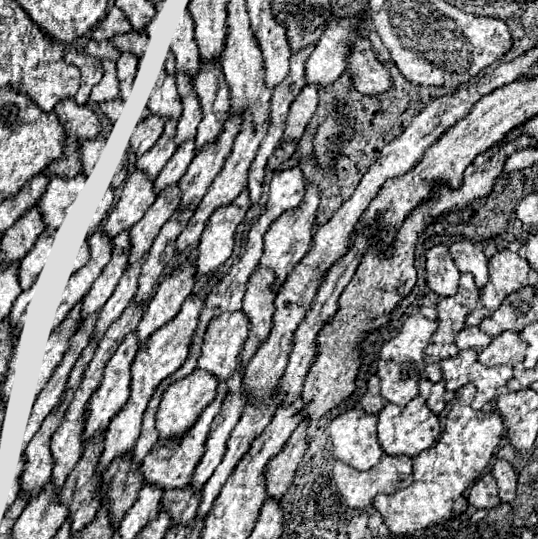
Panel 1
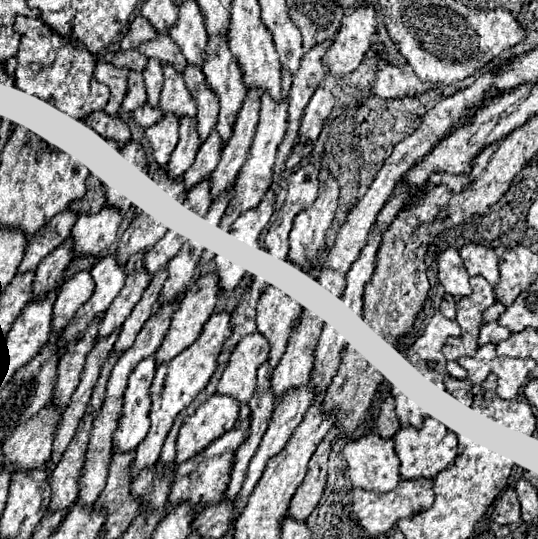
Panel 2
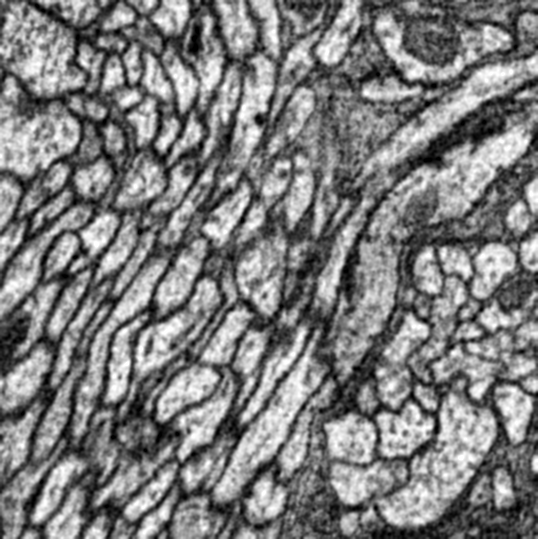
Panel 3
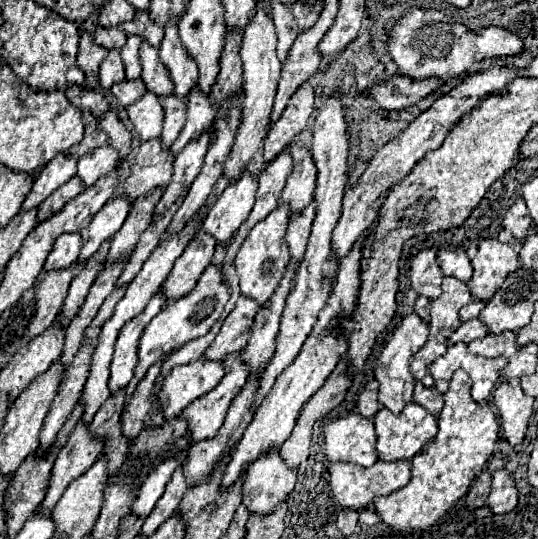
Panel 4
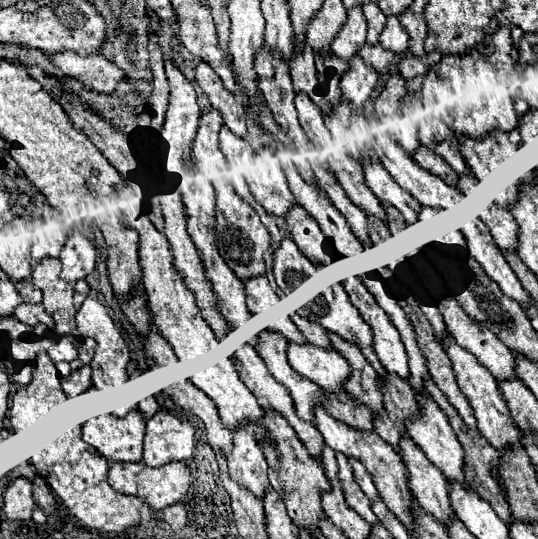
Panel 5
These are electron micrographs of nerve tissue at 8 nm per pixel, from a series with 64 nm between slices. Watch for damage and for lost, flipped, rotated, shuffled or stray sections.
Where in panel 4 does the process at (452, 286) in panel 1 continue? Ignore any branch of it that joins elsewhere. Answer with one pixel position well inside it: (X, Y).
(426, 278)

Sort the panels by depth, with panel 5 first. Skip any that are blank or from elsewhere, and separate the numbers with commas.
5, 4, 3, 2, 1

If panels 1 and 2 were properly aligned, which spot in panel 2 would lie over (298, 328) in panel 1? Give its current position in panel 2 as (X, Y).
(311, 351)

